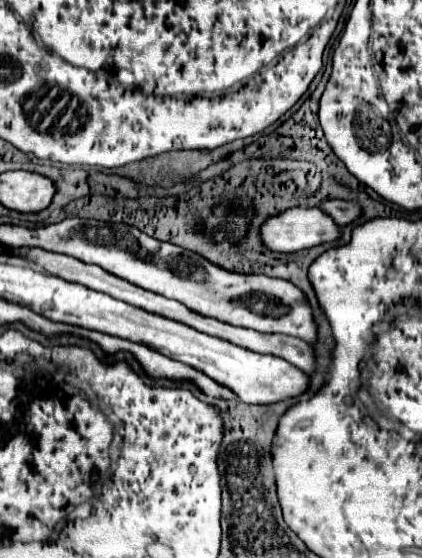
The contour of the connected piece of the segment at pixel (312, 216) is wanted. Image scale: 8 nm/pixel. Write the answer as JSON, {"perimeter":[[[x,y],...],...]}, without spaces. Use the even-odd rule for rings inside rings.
{"perimeter":[[[291,208],[275,218],[269,218],[261,228],[261,238],[263,244],[273,252],[297,252],[325,242],[335,242],[341,238],[341,230],[335,220],[319,208]]]}

